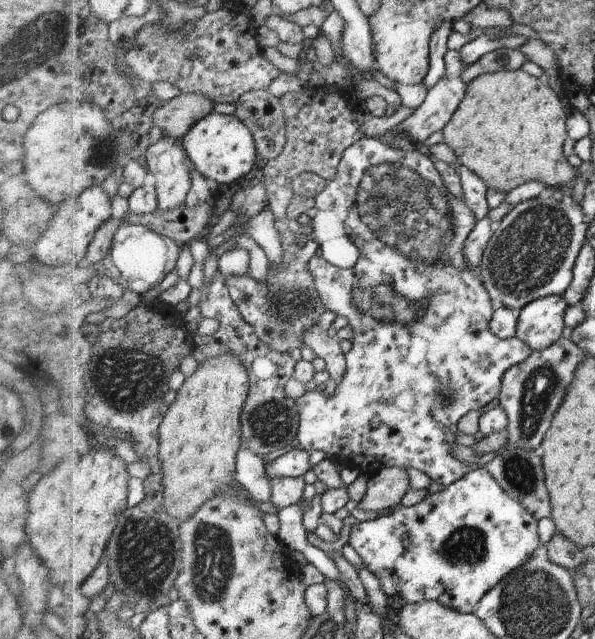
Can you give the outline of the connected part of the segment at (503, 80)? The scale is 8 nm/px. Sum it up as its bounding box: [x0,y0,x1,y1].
[443,69,579,192]

